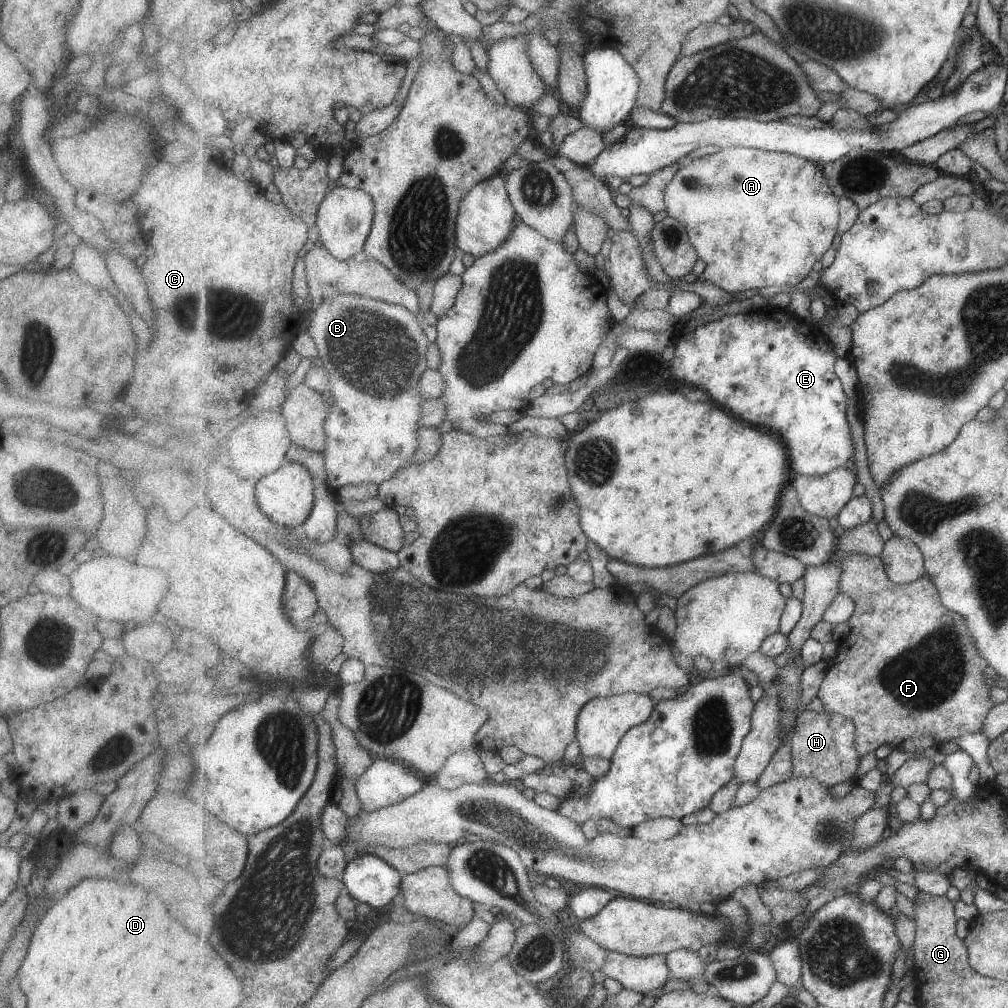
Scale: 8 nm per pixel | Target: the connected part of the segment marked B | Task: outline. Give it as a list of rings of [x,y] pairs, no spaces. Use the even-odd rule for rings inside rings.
[[[339,293],[336,298],[329,298],[322,303],[312,316],[312,321],[307,326],[311,338],[317,344],[319,357],[323,363],[322,368],[327,372],[327,380],[329,388],[335,394],[337,404],[331,408],[329,418],[325,418],[325,450],[323,450],[323,466],[327,472],[326,483],[328,488],[338,491],[345,486],[359,486],[359,484],[381,484],[387,482],[389,478],[393,478],[397,472],[401,472],[403,468],[409,465],[409,458],[413,458],[415,450],[419,446],[419,438],[417,430],[419,430],[419,418],[421,418],[422,406],[425,398],[421,396],[421,378],[427,368],[427,350],[429,350],[429,338],[425,334],[424,324],[418,315],[411,312],[401,305],[389,304],[381,300],[373,300],[373,298],[365,296],[355,296],[353,294]]]

